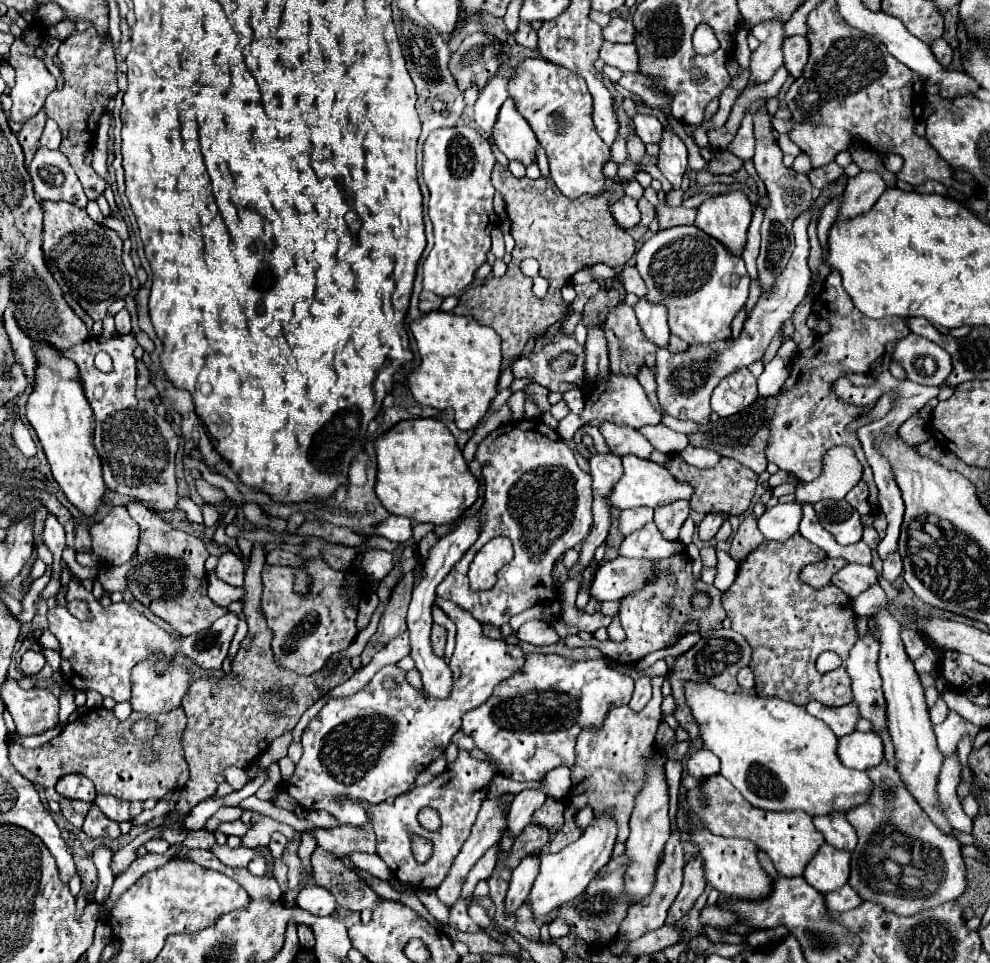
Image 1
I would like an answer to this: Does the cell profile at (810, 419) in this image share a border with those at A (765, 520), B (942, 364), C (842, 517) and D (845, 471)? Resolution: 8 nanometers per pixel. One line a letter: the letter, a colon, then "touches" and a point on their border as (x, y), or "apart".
A: apart
B: touches (903, 337)
C: touches (854, 508)
D: touches (821, 466)

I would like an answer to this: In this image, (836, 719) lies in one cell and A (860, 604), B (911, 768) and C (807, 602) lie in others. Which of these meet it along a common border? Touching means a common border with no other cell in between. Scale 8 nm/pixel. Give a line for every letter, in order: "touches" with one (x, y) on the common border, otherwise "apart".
A: apart
B: apart
C: touches (829, 706)

